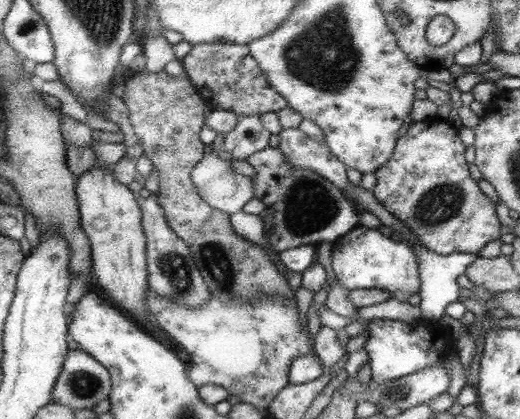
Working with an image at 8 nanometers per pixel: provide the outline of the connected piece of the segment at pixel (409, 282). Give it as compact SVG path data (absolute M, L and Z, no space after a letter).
M357 224L348 233L331 242L330 263L335 279L344 289L380 289L390 293L391 299L405 301L418 293L420 276L416 256L406 242L386 237L374 228Z

